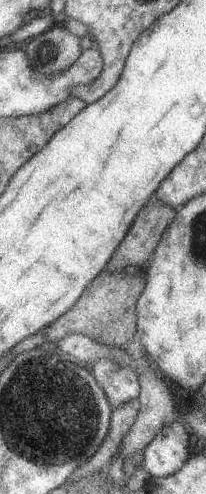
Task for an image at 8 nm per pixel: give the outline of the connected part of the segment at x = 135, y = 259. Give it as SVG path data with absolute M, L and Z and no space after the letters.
M156 193L146 208L137 215L130 233L115 251L106 270L117 272L127 266L142 267L143 262L154 256L163 234L170 229L171 222L177 217L178 208L163 204Z

